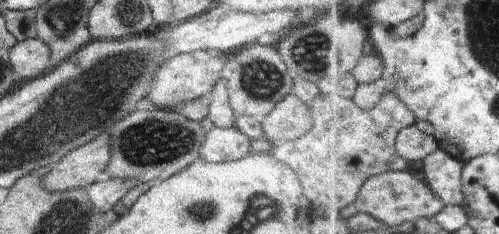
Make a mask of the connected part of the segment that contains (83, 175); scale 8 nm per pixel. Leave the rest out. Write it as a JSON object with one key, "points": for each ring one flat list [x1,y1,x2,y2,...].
{"points":[[101,134,91,144,85,144,63,156,57,166,42,178,42,184,49,192,63,192,107,180,110,158,109,136]]}

